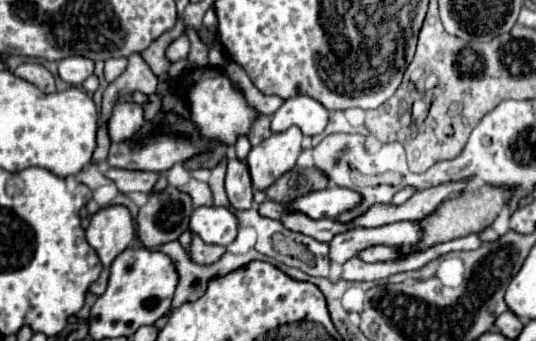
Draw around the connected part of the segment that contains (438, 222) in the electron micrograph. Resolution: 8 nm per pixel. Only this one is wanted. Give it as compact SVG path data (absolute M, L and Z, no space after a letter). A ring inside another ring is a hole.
M484 187L482 189L482 195L474 195L474 193L460 193L458 197L454 199L448 199L448 201L442 201L436 211L424 219L420 219L420 227L422 227L422 237L420 237L420 243L414 245L416 251L426 251L438 243L444 243L444 241L452 241L452 239L458 239L458 237L464 237L464 235L470 235L470 233L480 233L484 231L486 227L492 225L492 221L498 217L500 209L508 203L508 197L510 193L504 191L504 189L496 189L496 187Z

